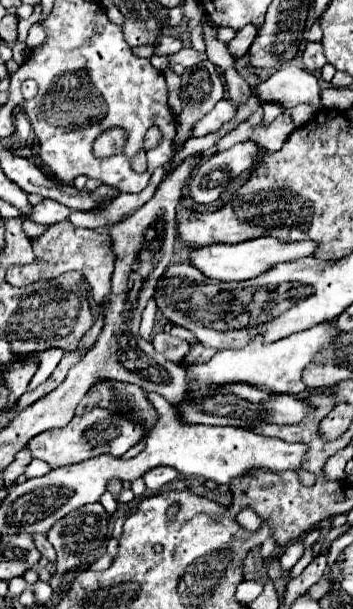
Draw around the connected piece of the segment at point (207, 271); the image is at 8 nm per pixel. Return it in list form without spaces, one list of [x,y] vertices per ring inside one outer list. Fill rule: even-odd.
[[[259,237],[259,239],[249,239],[243,243],[227,245],[227,243],[213,243],[205,247],[195,247],[189,253],[189,261],[207,277],[217,279],[217,281],[245,281],[261,275],[263,271],[271,269],[277,263],[285,261],[295,261],[301,257],[309,257],[315,251],[315,243],[311,241],[297,241],[297,243],[281,243],[275,237]]]

